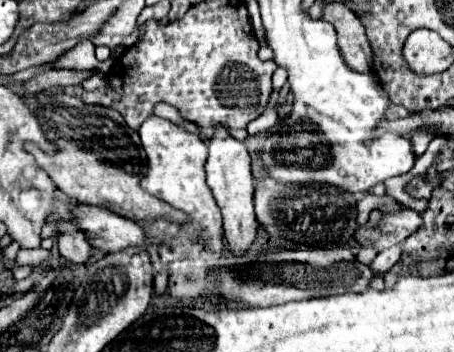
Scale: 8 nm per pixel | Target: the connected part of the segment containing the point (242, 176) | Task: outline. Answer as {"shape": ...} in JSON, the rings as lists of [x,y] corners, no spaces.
{"shape":[[[215,127],[213,139],[209,143],[209,159],[207,159],[207,185],[213,191],[213,197],[223,213],[223,229],[225,239],[229,243],[229,251],[237,257],[245,255],[247,249],[253,245],[257,237],[257,217],[253,211],[253,177],[251,177],[251,157],[245,149],[245,145],[237,139],[233,139],[227,129]]]}

